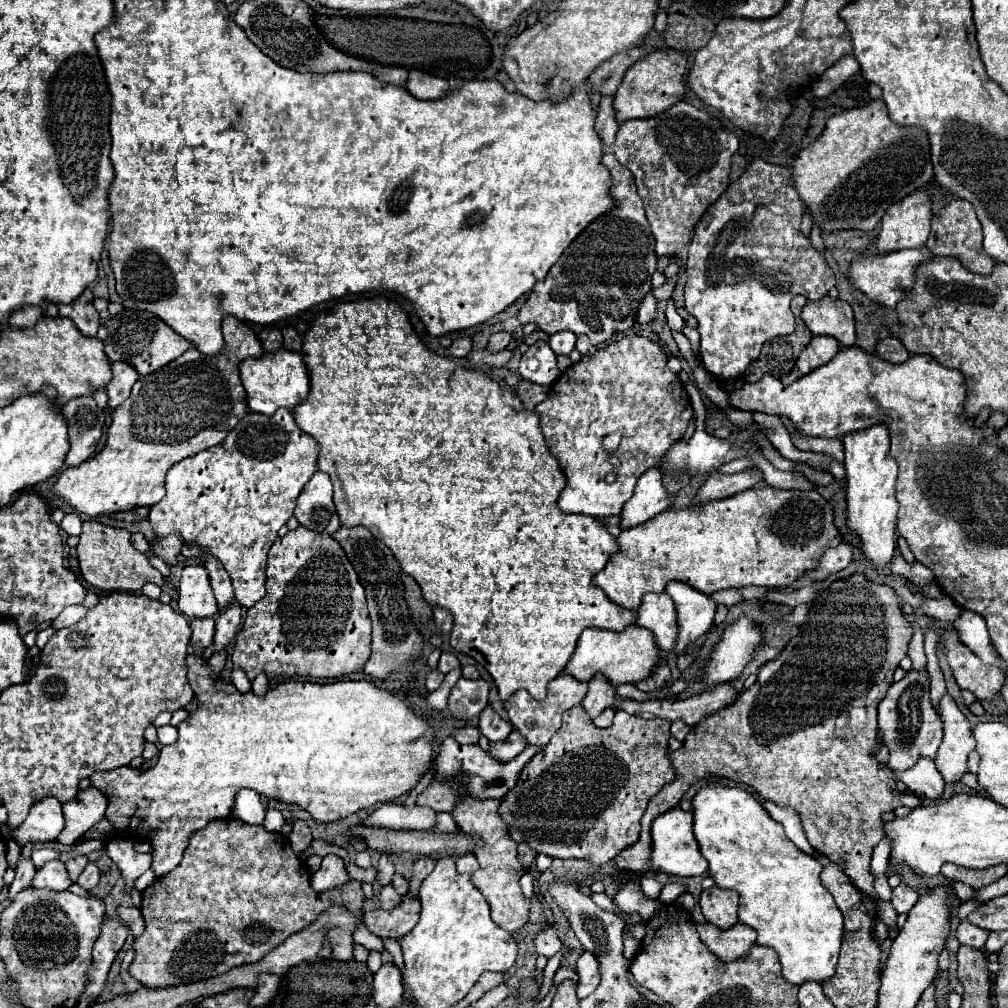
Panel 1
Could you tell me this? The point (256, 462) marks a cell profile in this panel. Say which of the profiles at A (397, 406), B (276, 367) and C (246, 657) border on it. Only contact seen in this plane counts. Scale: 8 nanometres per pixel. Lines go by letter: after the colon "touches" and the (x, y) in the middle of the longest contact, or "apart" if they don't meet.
A: touches (309, 436)
B: touches (272, 412)
C: touches (265, 573)

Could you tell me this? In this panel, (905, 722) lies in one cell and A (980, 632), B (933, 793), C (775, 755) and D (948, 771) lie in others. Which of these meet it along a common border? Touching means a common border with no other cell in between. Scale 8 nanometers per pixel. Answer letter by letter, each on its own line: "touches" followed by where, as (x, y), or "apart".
A: apart
B: touches (915, 763)
C: touches (877, 708)
D: touches (942, 734)

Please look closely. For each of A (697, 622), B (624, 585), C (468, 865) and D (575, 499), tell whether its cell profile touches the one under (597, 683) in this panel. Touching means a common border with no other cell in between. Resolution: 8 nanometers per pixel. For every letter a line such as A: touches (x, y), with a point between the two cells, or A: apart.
A: apart
B: apart
C: apart
D: apart

